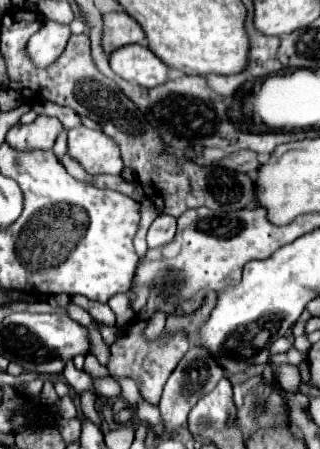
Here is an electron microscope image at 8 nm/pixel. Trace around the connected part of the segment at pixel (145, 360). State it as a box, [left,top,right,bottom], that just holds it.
[107,320,189,406]

